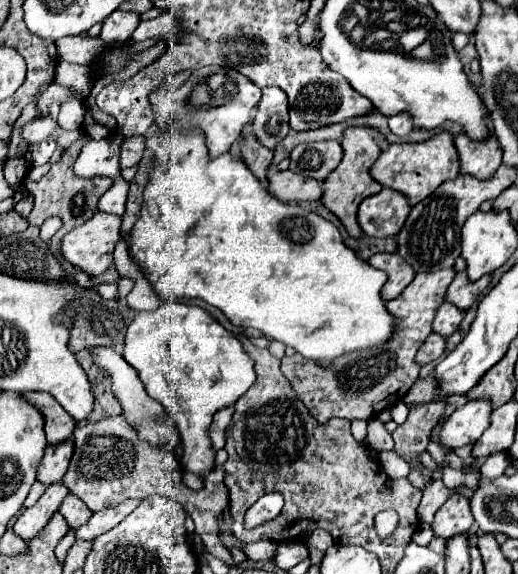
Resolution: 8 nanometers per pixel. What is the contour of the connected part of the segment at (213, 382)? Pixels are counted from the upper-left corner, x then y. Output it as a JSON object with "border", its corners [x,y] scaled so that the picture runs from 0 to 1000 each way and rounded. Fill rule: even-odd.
{"border":[[[315,526],[295,544],[264,544],[241,582],[237,620],[268,648],[280,679],[326,718],[353,767],[349,812],[396,829],[415,812],[415,780],[400,746],[423,711],[450,707],[492,666],[488,627],[396,537]]]}

